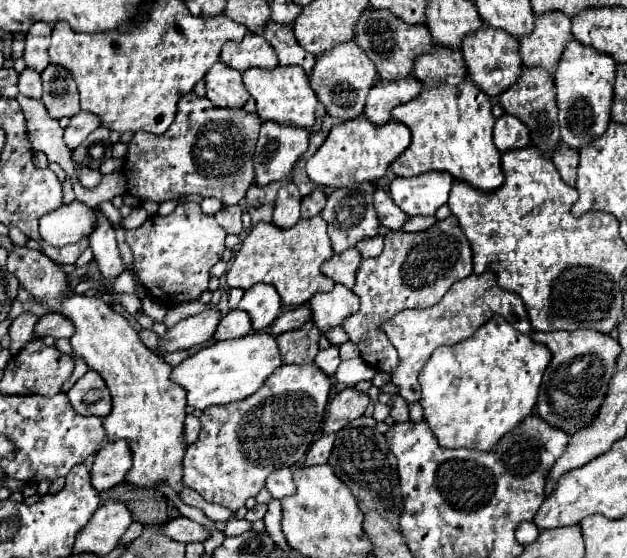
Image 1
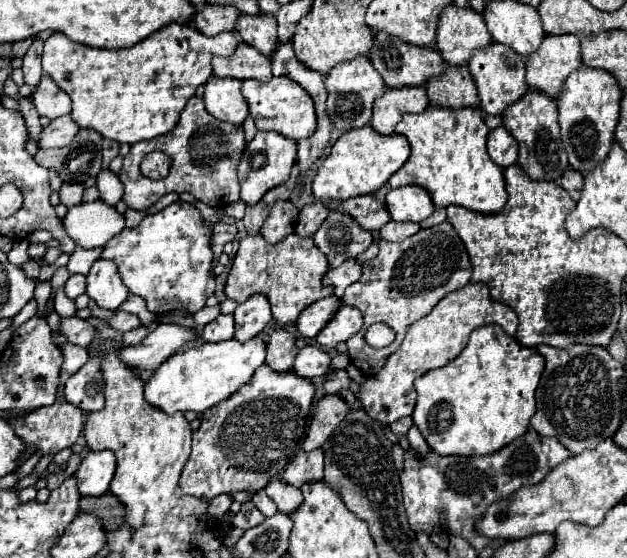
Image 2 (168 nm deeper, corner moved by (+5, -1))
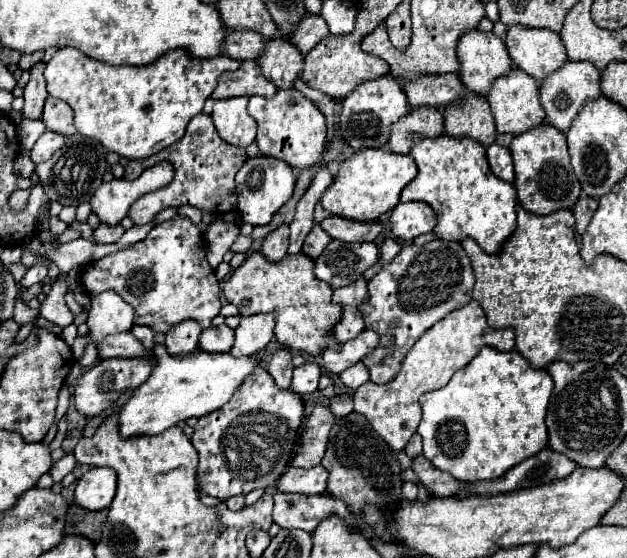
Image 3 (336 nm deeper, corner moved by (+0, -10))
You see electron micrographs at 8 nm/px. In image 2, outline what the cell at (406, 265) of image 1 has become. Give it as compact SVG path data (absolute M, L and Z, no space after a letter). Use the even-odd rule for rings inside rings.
M443 221L441 225L429 229L419 229L415 235L399 243L381 239L379 255L363 263L363 277L359 279L359 283L349 285L341 299L343 303L357 307L363 313L365 321L363 329L355 333L355 337L349 337L347 341L353 365L365 377L379 373L379 369L383 369L383 365L387 363L389 355L397 351L397 347L401 345L407 325L425 317L447 293L465 287L469 283L469 277L471 277L471 263L465 245L449 221ZM373 323L385 323L395 331L397 337L389 347L377 349L367 345L365 331Z

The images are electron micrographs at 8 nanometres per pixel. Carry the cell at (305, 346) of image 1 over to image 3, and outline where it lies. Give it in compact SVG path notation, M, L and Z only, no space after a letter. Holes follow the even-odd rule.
M278 350L270 364L268 364L268 374L274 378L276 386L282 388L282 390L288 390L290 388L290 380L292 380L292 370L294 370L294 364L292 364L292 354L288 350Z

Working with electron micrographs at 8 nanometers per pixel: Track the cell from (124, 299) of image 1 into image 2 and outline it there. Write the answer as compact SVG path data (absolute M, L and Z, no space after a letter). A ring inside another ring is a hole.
M99 257L93 263L87 275L87 295L101 309L119 309L129 293L119 277L119 271L115 269L115 261L105 261L105 257Z

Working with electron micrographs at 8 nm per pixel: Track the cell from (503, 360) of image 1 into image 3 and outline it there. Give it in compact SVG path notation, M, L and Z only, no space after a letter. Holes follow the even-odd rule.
M482 348L480 354L470 362L466 364L462 370L458 370L450 382L440 388L440 390L434 390L434 392L428 392L420 398L420 406L422 406L422 422L418 426L418 434L422 436L422 442L424 442L424 456L438 468L438 470L444 470L448 474L452 474L456 480L460 482L482 482L482 480L492 480L492 478L500 478L504 476L512 466L520 464L524 458L530 458L532 454L544 450L548 446L548 432L546 432L546 408L548 408L548 402L550 402L550 394L552 394L552 388L554 388L554 382L550 378L550 374L546 370L536 370L528 364L526 358L522 358L518 352L498 352L494 348Z

